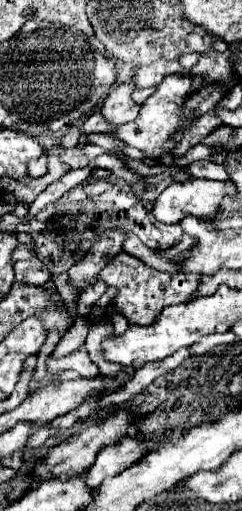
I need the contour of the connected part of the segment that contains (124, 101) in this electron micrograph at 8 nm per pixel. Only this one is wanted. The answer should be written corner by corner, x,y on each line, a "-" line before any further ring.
133,82
119,84
105,98
99,112
105,116
105,120
111,126
121,126
121,124
133,122
139,116
139,104
131,98
133,90
135,90

